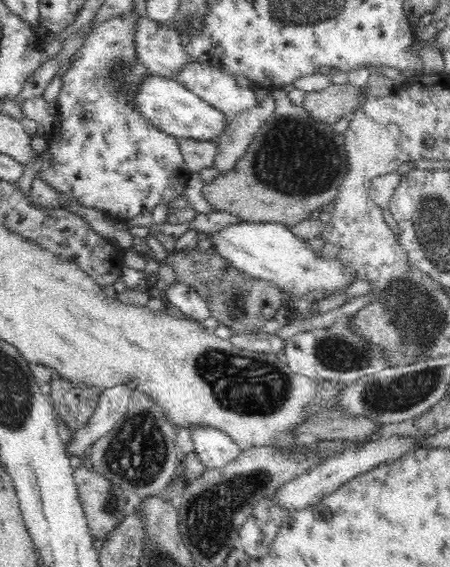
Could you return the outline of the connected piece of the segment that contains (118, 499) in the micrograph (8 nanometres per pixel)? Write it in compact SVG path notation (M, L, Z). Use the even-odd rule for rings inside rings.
M80 466L74 469L73 473L77 489L79 490L79 500L87 518L90 534L92 538L106 540L109 532L112 532L125 517L124 509L127 499L124 496L124 492L117 485L114 485L92 469L89 470L86 467Z

